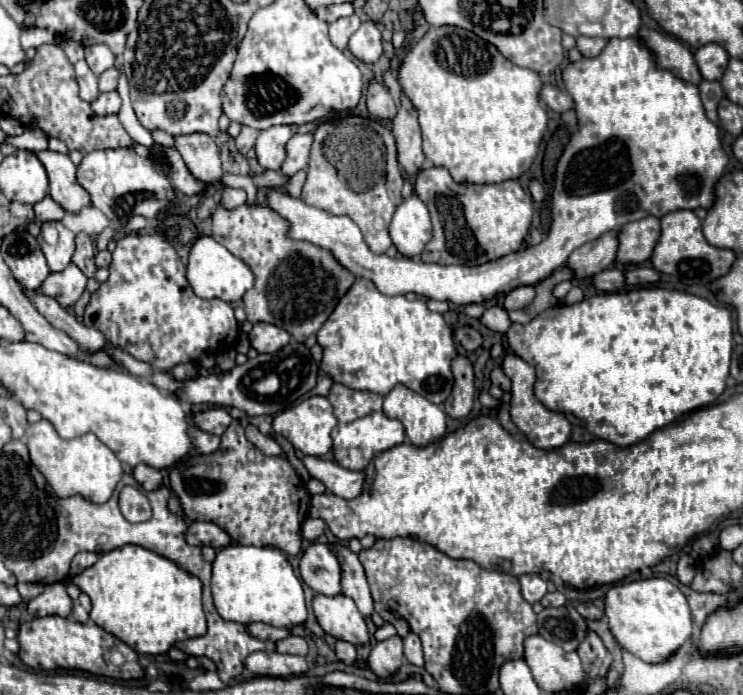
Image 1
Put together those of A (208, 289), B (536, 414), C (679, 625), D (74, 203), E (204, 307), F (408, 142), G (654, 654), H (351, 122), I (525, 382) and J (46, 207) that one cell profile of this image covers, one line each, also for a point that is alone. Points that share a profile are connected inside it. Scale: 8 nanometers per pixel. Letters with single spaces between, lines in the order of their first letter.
A
B I
C G
D
E
F
H
J

